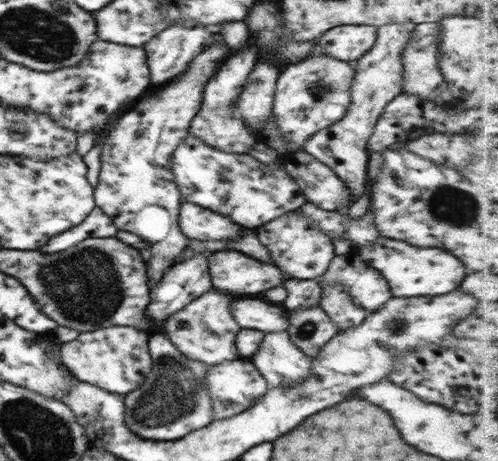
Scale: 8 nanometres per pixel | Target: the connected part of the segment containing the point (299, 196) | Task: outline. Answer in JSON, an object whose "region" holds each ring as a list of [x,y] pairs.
{"region":[[[190,132],[174,149],[170,162],[183,201],[220,212],[232,218],[232,222],[246,228],[258,228],[264,222],[296,211],[306,203],[306,197],[298,183],[290,174],[284,172],[283,166],[277,166],[278,170],[272,170],[271,166],[260,164],[249,154],[229,153],[208,146],[208,143]]]}

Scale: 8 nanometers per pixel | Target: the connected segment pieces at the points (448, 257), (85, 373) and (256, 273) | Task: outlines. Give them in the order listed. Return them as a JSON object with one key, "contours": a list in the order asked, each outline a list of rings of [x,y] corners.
{"contours":[[[[378,238],[374,244],[361,246],[354,251],[364,260],[364,264],[372,266],[388,280],[392,296],[440,296],[452,292],[464,280],[464,264],[446,250],[424,250],[406,242]]],[[[109,326],[80,333],[76,340],[61,346],[60,360],[82,382],[98,386],[112,394],[127,395],[147,379],[153,367],[146,331],[133,326]]],[[[226,250],[209,256],[212,284],[228,294],[261,294],[284,280],[276,266],[258,262],[242,252]]]]}

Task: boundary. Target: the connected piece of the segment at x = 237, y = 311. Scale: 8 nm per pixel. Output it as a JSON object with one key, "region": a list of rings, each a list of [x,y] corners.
{"region":[[[240,298],[232,302],[232,316],[238,320],[242,328],[262,330],[262,332],[278,332],[288,328],[286,312],[280,306],[272,306],[264,300]]]}

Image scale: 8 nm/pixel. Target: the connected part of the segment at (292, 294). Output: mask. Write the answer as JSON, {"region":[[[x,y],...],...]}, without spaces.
{"region":[[[290,278],[290,280],[286,280],[284,288],[286,288],[288,296],[284,300],[284,306],[288,310],[304,310],[305,308],[319,306],[321,287],[315,279],[301,281]]]}

